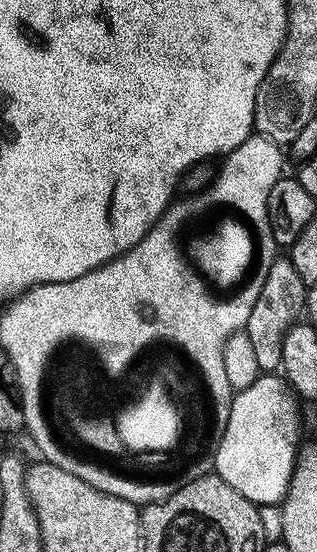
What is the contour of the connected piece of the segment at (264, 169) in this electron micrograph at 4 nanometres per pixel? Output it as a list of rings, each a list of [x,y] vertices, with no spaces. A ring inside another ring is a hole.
[[[250,134],[238,148],[231,150],[218,167],[217,179],[207,189],[208,202],[218,202],[222,208],[239,210],[243,220],[250,224],[253,234],[261,237],[261,270],[264,274],[279,257],[279,249],[271,234],[271,224],[267,214],[267,198],[271,198],[271,189],[275,182],[283,178],[286,153],[282,145],[271,142],[265,136]],[[282,152],[282,153],[281,153]]]

